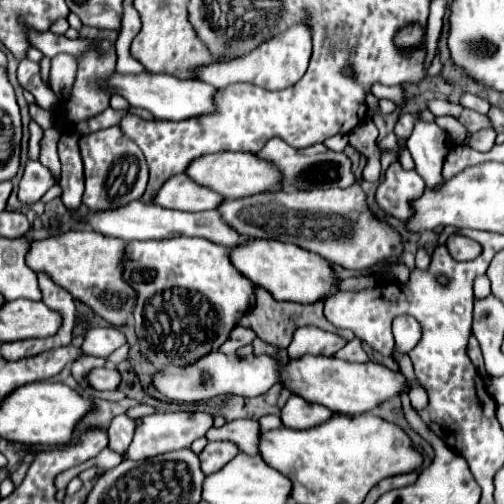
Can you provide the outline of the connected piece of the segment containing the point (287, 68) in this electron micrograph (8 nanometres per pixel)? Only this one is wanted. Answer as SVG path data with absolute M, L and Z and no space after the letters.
M294 25L288 27L286 31L274 35L272 39L260 43L254 51L250 51L244 57L232 59L228 63L218 63L218 65L210 65L208 69L198 69L196 77L220 87L232 85L232 83L252 83L264 89L286 89L290 85L294 85L308 69L308 61L312 55L312 35L310 29L306 25Z

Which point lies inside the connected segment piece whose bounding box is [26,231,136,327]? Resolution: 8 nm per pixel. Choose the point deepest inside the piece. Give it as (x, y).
(87, 264)

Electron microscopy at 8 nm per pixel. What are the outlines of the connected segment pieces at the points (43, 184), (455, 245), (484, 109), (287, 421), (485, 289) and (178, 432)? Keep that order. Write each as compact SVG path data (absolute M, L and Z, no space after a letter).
M28 161L24 175L18 187L18 199L26 205L32 205L42 199L42 195L56 185L56 177L40 161Z
M454 235L454 241L446 243L450 249L450 255L456 261L472 261L474 257L478 257L482 253L482 247L478 241L470 241L462 235Z
M465 93L460 99L460 105L472 110L475 110L481 114L487 114L490 109L490 104L485 99Z
M290 397L282 407L282 425L290 429L310 429L314 425L324 423L332 415L330 409L322 405L310 405L302 397Z
M486 275L476 277L476 281L474 281L474 295L476 295L478 299L490 295L490 279L488 279Z
M176 411L176 413L150 413L144 417L144 425L140 425L140 429L136 429L134 433L134 441L128 447L126 457L132 461L140 461L140 459L148 459L148 457L156 457L168 451L176 451L176 449L186 449L190 447L196 439L204 437L206 431L212 427L214 417L210 413L186 413L186 411Z

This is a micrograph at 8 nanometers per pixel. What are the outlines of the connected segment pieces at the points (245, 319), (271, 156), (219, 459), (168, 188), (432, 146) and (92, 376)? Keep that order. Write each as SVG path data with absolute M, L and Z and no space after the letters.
M256 287L254 289L254 295L256 295L256 303L254 307L244 313L238 321L238 325L242 327L250 327L260 339L264 339L266 343L270 345L276 345L276 347L288 347L290 345L290 339L292 339L292 333L302 327L302 325L316 325L320 329L326 329L326 331L332 331L332 333L338 333L338 335L344 335L348 341L354 339L354 333L352 331L346 331L346 329L336 329L322 313L322 307L324 307L324 301L314 301L314 303L294 303L294 301L276 301L268 291Z
M272 139L256 153L260 159L270 161L282 175L280 185L282 189L288 191L300 191L300 189L328 189L328 187L348 187L354 183L354 173L350 169L350 159L344 153L330 151L322 143L304 147L304 149L294 149L288 143L280 139Z
M212 441L204 447L204 451L198 455L200 457L200 469L208 473L216 473L222 469L228 461L232 461L238 455L238 447L232 445L230 441Z
M172 175L152 197L154 205L178 211L208 211L216 209L220 201L222 197L218 193L188 181L184 175Z
M416 119L414 131L406 141L406 147L416 163L416 171L426 181L426 185L432 187L442 183L440 165L444 163L444 157L452 147L448 133L442 131L436 123Z
M112 367L92 369L86 375L86 383L96 391L114 391L120 385L120 373Z

